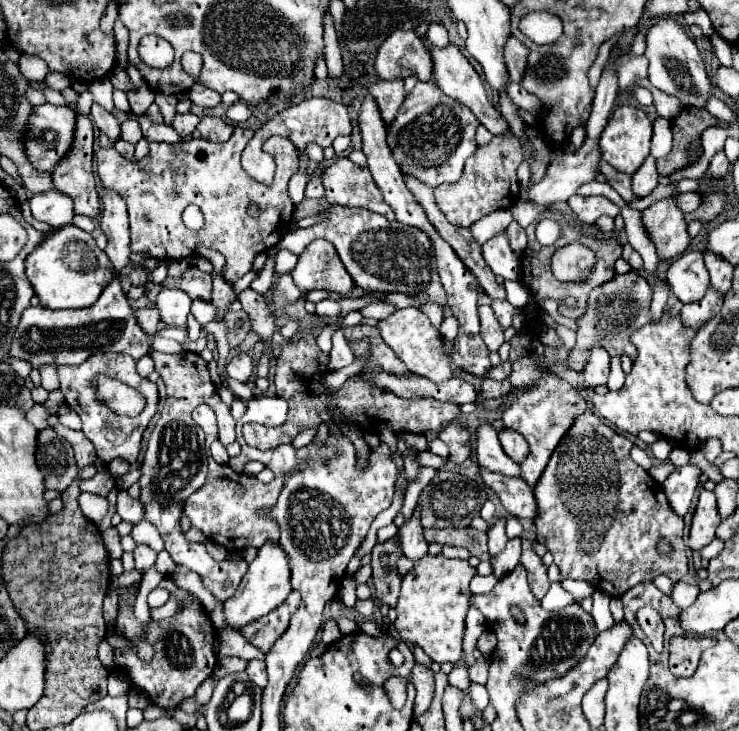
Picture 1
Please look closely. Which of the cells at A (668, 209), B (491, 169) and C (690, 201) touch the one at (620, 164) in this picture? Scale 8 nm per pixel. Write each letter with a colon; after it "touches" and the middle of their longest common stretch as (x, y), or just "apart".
A: apart
B: apart
C: apart

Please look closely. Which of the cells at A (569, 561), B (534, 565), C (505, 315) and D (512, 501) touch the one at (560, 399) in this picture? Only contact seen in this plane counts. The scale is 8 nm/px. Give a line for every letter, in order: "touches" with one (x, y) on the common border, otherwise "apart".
A: touches (558, 444)
B: apart
C: apart
D: touches (526, 482)

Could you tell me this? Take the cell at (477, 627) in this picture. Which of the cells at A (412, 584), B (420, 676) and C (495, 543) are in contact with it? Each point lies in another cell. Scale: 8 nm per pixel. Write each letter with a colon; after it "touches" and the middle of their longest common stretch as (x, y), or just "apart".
A: touches (464, 631)
B: apart
C: apart

